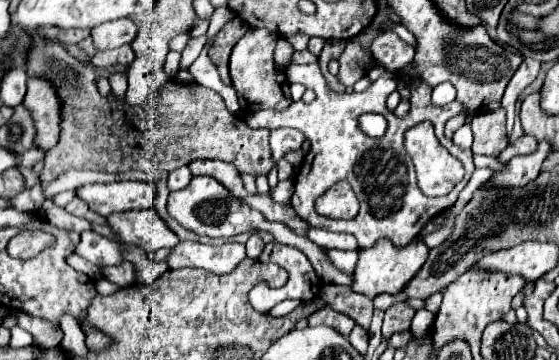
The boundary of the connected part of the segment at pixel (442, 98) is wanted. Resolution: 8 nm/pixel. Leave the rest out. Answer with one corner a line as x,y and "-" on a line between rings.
443,82
433,88
432,104
442,106
448,102
454,101
456,98
456,89
450,82

